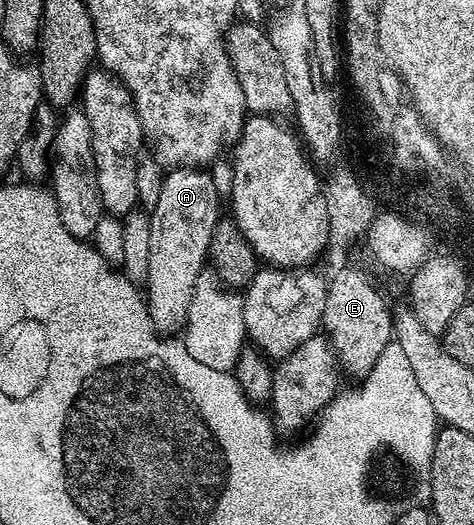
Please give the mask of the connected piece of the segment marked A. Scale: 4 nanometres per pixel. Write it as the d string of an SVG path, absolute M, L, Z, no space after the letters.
M175 168L164 173L158 202L151 209L149 216L147 229L149 253L145 256L145 272L149 275L149 292L147 288L149 319L153 321L154 328L162 333L172 333L169 332L172 328L180 329L187 318L191 306L191 294L195 294L197 279L202 276L206 267L209 243L219 219L217 203L219 197L208 171L201 168Z

